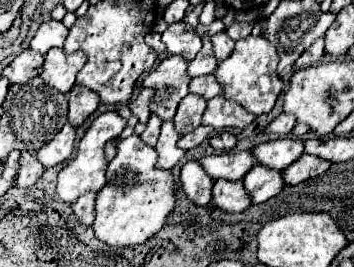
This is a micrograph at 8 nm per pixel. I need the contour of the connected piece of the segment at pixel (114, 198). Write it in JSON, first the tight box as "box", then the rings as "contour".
{"box":[95,136,175,246],"contour":[[[129,136],[117,146],[117,156],[107,166],[107,184],[95,196],[95,236],[109,246],[135,246],[157,234],[165,224],[167,214],[175,206],[173,176],[169,170],[155,168],[155,148],[141,142],[139,136]]]}

